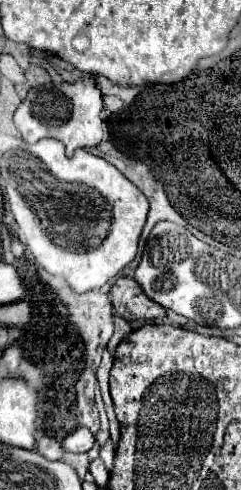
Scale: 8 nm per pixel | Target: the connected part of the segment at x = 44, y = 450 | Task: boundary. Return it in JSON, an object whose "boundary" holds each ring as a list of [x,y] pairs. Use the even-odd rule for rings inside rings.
{"boundary":[[[42,437],[38,439],[38,453],[44,455],[46,459],[52,459],[52,461],[60,461],[64,457],[64,447],[60,441],[56,441],[54,437]]]}

